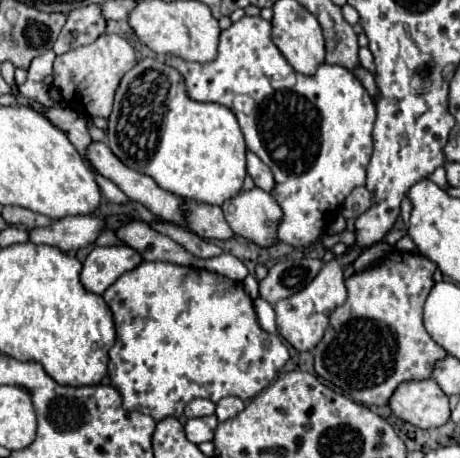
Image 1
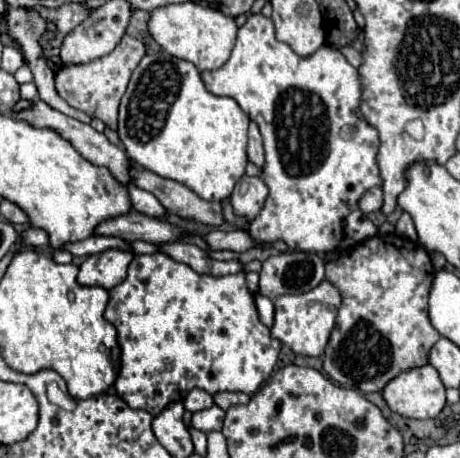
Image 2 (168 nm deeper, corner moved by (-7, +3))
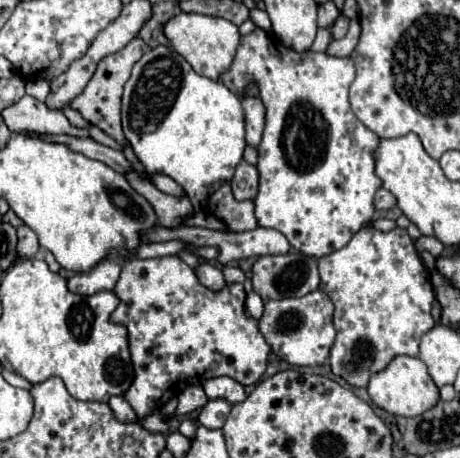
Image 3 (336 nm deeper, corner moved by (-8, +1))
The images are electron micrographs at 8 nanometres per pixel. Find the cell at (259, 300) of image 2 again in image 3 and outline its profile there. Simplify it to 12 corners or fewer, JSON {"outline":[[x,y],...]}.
{"outline":[[248,293],[246,313],[260,319],[264,301],[258,293]]}

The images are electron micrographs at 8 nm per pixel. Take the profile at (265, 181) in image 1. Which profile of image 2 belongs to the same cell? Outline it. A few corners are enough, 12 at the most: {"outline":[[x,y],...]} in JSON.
{"outline":[[255,121],[249,123],[247,155],[257,167],[263,167],[263,141]]}

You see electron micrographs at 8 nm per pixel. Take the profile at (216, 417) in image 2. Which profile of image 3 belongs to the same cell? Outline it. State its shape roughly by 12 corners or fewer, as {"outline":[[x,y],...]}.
{"outline":[[212,399],[198,415],[208,429],[222,429],[232,405]]}

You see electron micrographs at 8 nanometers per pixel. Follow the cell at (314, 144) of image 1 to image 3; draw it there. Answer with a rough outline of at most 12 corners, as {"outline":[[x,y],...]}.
{"outline":[[256,27],[220,83],[258,87],[260,227],[310,257],[374,215],[380,137],[350,57]]}

